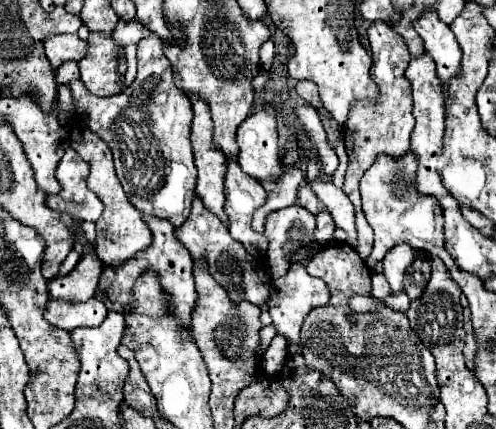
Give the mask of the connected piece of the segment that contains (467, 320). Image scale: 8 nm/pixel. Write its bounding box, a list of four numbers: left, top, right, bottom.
[463,307,478,370]

